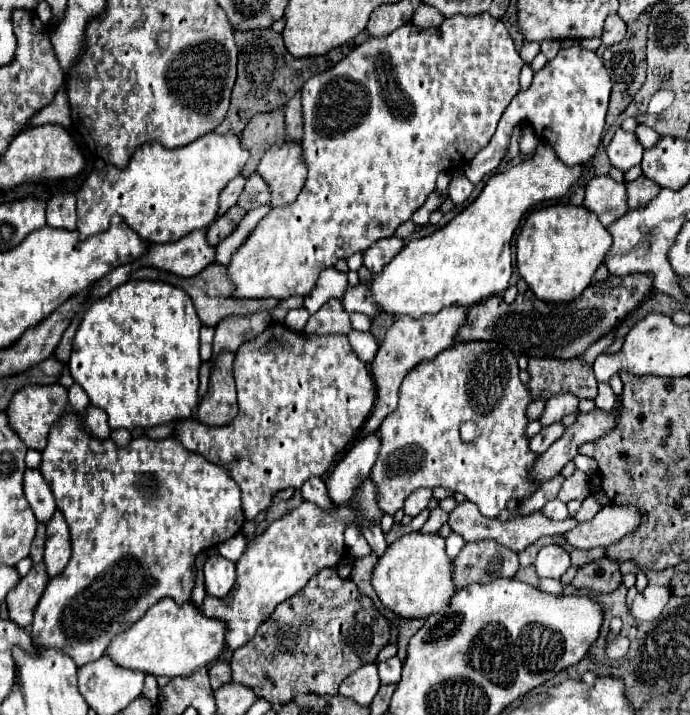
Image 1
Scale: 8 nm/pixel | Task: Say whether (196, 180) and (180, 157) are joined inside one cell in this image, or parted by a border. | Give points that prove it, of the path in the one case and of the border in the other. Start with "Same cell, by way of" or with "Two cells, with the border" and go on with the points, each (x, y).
Same cell, by way of (187, 169)

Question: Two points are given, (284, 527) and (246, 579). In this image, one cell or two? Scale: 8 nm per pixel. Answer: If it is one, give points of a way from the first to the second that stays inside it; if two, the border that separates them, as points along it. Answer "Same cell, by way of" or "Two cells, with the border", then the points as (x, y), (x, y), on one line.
Same cell, by way of (253, 564)

